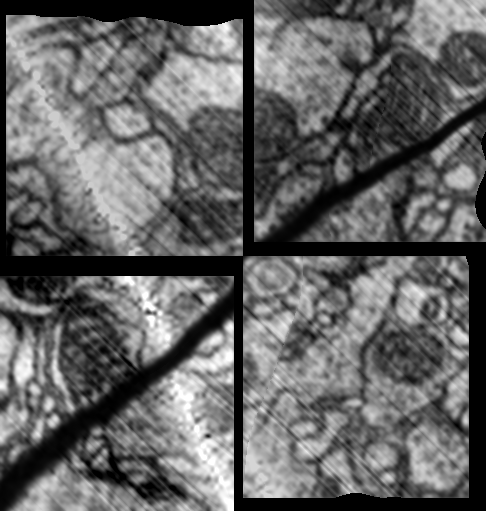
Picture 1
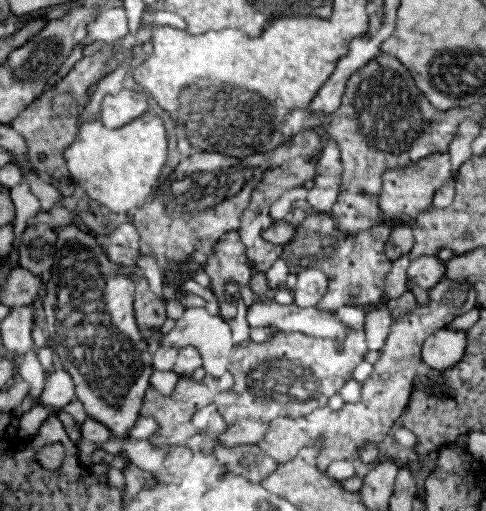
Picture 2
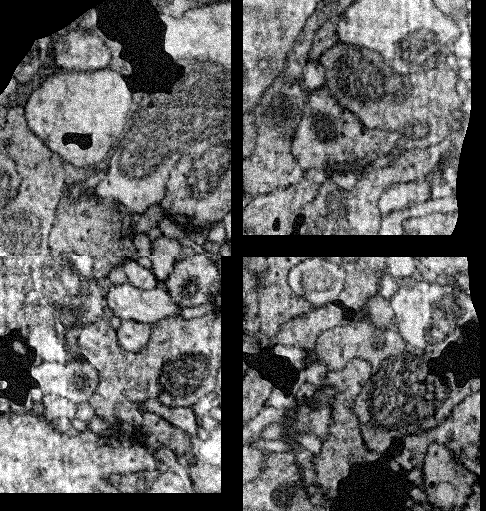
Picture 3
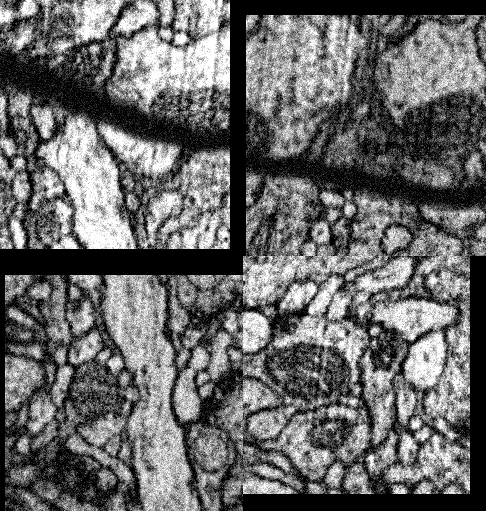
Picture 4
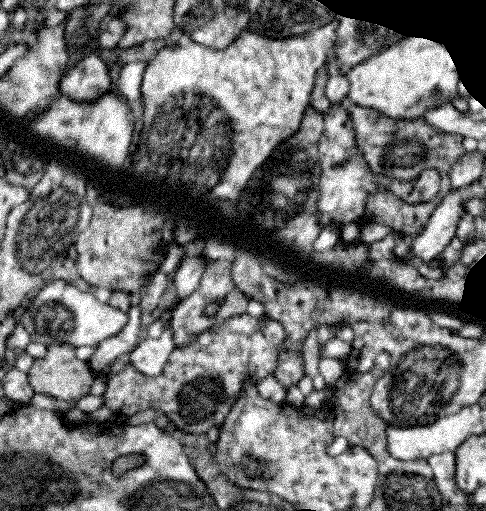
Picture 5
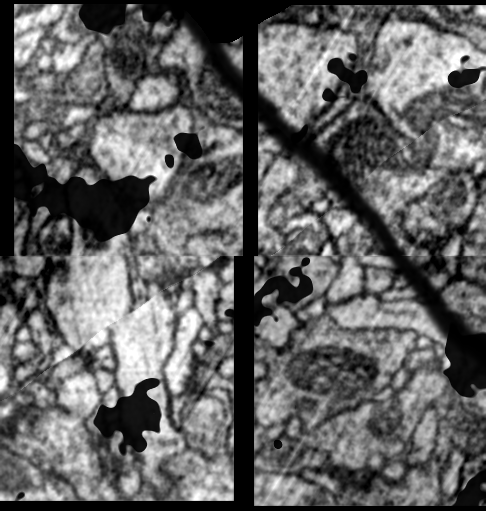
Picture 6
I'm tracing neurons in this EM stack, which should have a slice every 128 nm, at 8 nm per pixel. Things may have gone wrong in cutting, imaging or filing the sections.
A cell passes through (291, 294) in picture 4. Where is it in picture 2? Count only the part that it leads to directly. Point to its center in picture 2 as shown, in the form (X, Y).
(312, 284)

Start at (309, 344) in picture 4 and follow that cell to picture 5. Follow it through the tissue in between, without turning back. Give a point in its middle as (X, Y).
(202, 381)

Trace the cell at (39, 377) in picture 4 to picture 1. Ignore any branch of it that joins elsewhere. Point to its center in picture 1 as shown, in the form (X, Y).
(1, 430)

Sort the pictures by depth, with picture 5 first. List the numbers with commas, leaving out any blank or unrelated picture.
5, 3, 1, 2, 6, 4

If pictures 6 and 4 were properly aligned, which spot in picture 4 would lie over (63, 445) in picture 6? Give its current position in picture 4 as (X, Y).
(70, 481)

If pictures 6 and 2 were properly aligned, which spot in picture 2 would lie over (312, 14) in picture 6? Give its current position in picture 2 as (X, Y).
(322, 4)

